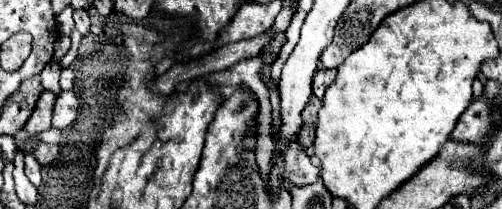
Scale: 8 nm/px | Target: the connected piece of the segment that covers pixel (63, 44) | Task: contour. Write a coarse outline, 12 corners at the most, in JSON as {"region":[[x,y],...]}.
{"region":[[60,34],[54,42],[54,62],[70,50],[70,38]]}

